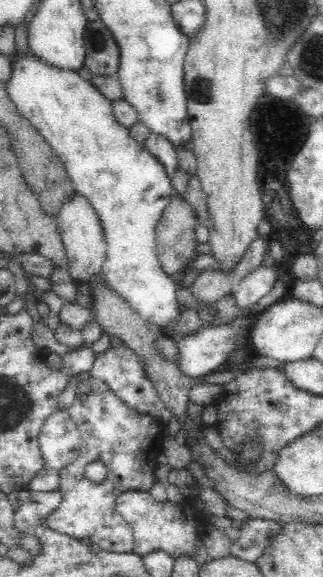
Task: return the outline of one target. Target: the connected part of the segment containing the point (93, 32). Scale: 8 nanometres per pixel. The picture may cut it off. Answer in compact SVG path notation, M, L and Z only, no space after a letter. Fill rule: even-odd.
M102 20L89 22L84 33L85 59L83 64L93 75L116 76L119 67L119 48L113 34Z

